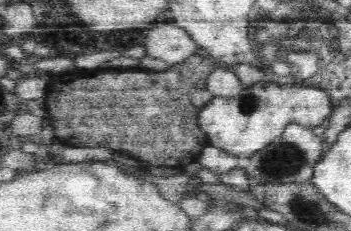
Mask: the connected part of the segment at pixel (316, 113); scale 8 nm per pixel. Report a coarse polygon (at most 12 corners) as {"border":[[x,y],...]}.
{"border":[[255,82],[196,114],[210,144],[253,156],[333,112],[317,86]]}

